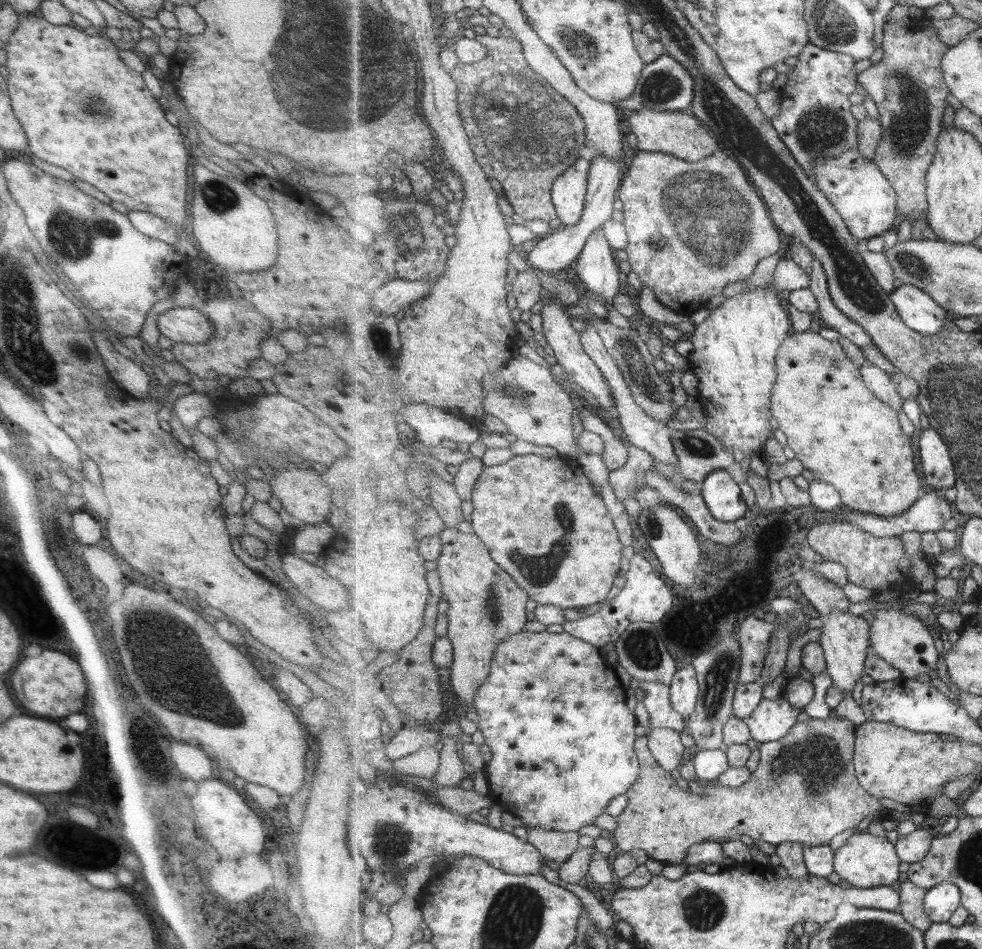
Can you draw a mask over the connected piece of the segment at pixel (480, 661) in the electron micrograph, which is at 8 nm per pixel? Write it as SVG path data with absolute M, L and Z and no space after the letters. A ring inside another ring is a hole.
M456 527L446 528L441 534L439 534L443 542L443 555L437 560L437 569L439 573L440 581L443 587L441 592L441 598L445 600L448 604L448 611L446 612L449 618L449 629L448 638L453 641L454 646L454 661L450 668L450 680L451 686L454 693L457 695L460 705L463 706L463 710L460 712L460 717L465 716L467 708L474 707L474 699L479 688L487 682L489 675L491 674L492 662L494 661L495 653L499 648L499 643L501 641L512 638L515 634L520 634L525 630L525 624L527 624L527 601L530 600L530 595L527 594L522 587L518 586L518 583L505 571L495 560L491 557L490 550L487 549L486 543L483 539L479 538L479 535L475 534L473 531L469 533L463 533L456 529Z

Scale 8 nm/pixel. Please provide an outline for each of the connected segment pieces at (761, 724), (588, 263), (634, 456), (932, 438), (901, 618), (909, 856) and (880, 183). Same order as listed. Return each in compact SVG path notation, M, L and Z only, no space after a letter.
M782 694L775 700L764 699L746 723L755 741L761 743L778 741L785 738L793 726L798 724L797 718L803 711L786 700Z
M597 228L574 265L577 275L588 290L588 296L613 301L621 292L621 270L614 248L610 245L603 228Z
M631 444L627 448L629 460L619 470L611 470L609 474L609 484L621 503L626 497L637 499L637 491L646 486L645 474L653 465L653 458L647 451Z
M933 428L925 429L918 442L924 480L937 491L953 488L958 481L954 458L950 446Z
M881 606L878 609L870 623L872 652L901 670L902 676L909 680L914 680L917 674L932 676L937 670L937 660L944 654L935 648L935 638L929 628L919 618L901 609L884 610Z
M926 824L910 834L896 839L896 848L901 860L909 865L921 862L929 854L931 844L937 834L935 827L929 827Z
M858 147L847 149L831 159L817 159L815 179L856 239L875 238L897 225L898 191L879 166L867 159Z

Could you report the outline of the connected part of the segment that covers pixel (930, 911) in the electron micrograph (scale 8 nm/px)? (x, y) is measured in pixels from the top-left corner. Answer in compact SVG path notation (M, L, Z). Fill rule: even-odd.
M941 882L925 895L925 910L933 923L949 923L961 905L961 889L953 882Z

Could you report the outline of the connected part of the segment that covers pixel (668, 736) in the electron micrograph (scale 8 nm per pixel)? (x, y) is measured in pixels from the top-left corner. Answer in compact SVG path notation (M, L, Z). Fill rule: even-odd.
M652 728L648 736L650 749L657 762L667 771L679 769L688 760L687 748L676 730Z

